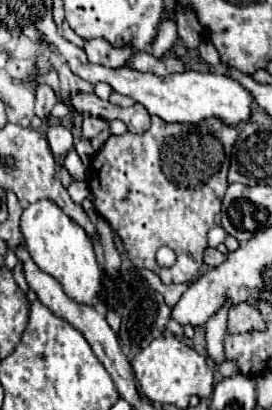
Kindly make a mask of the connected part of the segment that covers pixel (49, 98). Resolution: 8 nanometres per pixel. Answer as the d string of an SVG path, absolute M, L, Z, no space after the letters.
M37 86L37 98L35 98L35 114L37 116L49 116L55 102L57 102L57 96L49 86Z

